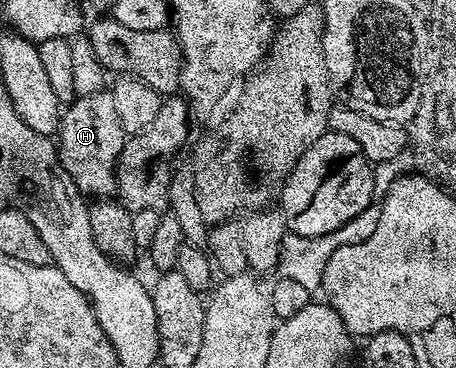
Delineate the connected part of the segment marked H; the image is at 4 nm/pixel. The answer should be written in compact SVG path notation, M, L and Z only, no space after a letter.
M111 91L77 95L63 109L58 133L60 165L76 184L76 189L88 198L108 198L116 191L116 163L124 149L126 133L114 110Z

